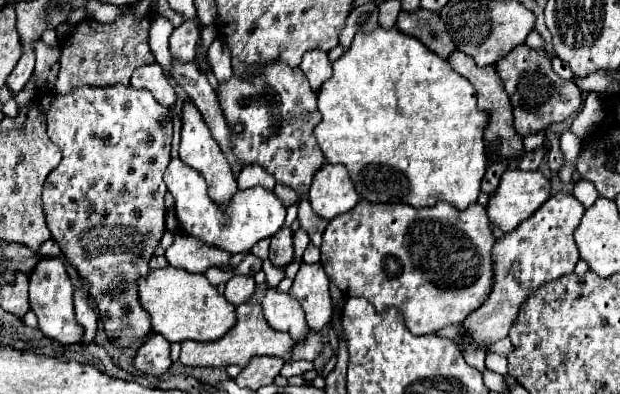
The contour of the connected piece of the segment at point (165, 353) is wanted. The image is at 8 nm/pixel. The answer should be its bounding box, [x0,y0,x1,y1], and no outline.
[132,335,170,377]

